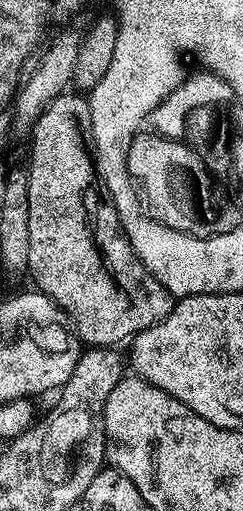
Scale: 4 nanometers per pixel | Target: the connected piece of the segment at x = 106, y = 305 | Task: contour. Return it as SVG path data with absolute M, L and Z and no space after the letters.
M66 93L55 97L55 101L51 101L51 105L47 105L47 109L31 127L31 131L33 131L33 152L30 153L29 160L27 160L29 180L31 181L31 197L29 198L29 208L31 209L31 249L29 250L27 274L33 278L32 286L36 290L44 293L47 298L55 301L64 309L82 344L89 347L113 347L114 345L121 345L117 343L123 342L124 339L125 342L132 340L133 336L138 335L143 329L163 321L167 317L167 313L171 313L175 300L167 289L163 289L163 285L159 285L159 281L155 277L151 277L151 273L141 264L139 257L135 257L135 253L123 233L117 210L109 202L106 192L102 188L101 180L97 177L97 169L93 165L93 156L89 144L93 138L89 100L84 94L73 94Z

